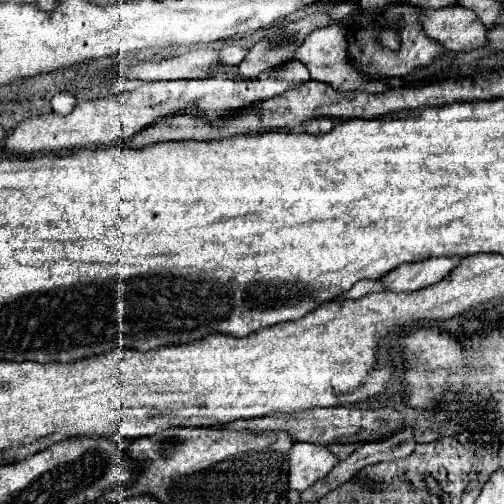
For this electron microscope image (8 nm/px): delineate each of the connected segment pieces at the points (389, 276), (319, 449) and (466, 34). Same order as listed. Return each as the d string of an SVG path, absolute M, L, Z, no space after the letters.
M438 257L432 261L400 265L392 273L386 273L380 283L386 291L414 293L444 279L458 265L458 261L460 257Z
M294 445L292 453L288 455L290 489L304 491L312 487L318 479L328 475L336 463L338 457L324 445Z
M459 5L439 9L422 9L424 31L446 51L470 51L486 43L486 28L476 14Z

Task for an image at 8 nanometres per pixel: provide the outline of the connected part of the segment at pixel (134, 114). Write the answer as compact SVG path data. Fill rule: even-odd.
M292 59L276 69L268 69L260 73L260 77L244 79L240 75L232 73L220 73L204 79L178 79L178 81L160 81L160 83L142 83L140 87L132 91L124 91L110 97L98 97L92 101L80 101L70 115L58 115L58 113L42 113L30 119L24 119L18 123L18 127L8 133L4 139L4 149L10 153L40 153L40 151L68 151L68 149L84 149L84 147L100 147L110 145L116 141L126 141L146 125L174 115L174 113L190 113L198 109L208 119L222 117L234 109L252 105L254 101L270 99L274 95L280 95L304 81L310 81L308 67Z

